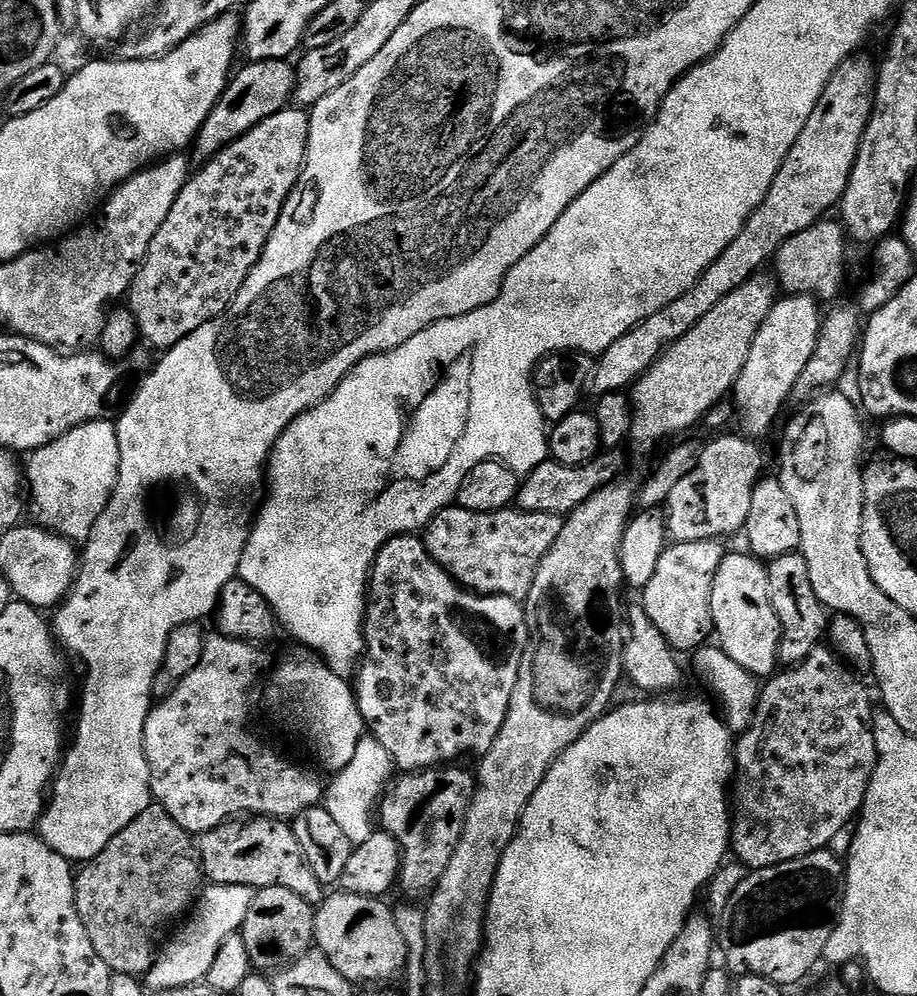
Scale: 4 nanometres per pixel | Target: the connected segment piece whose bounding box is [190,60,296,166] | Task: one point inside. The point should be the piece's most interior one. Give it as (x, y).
(263, 88)

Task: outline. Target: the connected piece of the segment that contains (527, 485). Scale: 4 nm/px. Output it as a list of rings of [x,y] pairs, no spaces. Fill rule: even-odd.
[[[601,451],[590,462],[585,464],[560,464],[554,459],[547,459],[542,466],[535,468],[521,479],[520,489],[516,492],[515,507],[522,512],[538,514],[554,514],[561,518],[567,517],[582,502],[586,502],[598,490],[602,490],[621,475],[624,468],[623,451]]]

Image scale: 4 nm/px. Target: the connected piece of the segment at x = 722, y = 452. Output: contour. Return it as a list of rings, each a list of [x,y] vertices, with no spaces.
[[[720,434],[717,440],[712,440],[707,445],[703,445],[700,459],[696,462],[696,468],[690,470],[690,474],[686,474],[686,478],[682,478],[682,482],[678,482],[678,486],[674,486],[674,491],[670,493],[666,505],[666,523],[668,525],[668,535],[673,541],[685,544],[686,542],[694,542],[695,540],[720,540],[725,538],[724,536],[732,536],[735,532],[739,533],[744,527],[746,518],[750,518],[750,498],[754,494],[754,486],[756,481],[761,479],[762,473],[765,471],[764,468],[764,456],[760,453],[760,448],[755,439],[749,438],[743,434],[737,434],[737,436],[724,436],[728,434]]]

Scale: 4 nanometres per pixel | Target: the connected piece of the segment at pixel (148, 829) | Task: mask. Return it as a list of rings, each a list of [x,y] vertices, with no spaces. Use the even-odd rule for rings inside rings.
[[[153,802],[81,868],[84,869],[75,873],[76,909],[82,926],[86,926],[86,934],[90,934],[90,942],[94,942],[94,950],[98,950],[98,958],[102,958],[114,974],[147,977],[158,955],[156,939],[160,931],[171,920],[179,921],[193,907],[202,888],[200,849],[193,833],[182,830],[163,806]]]

